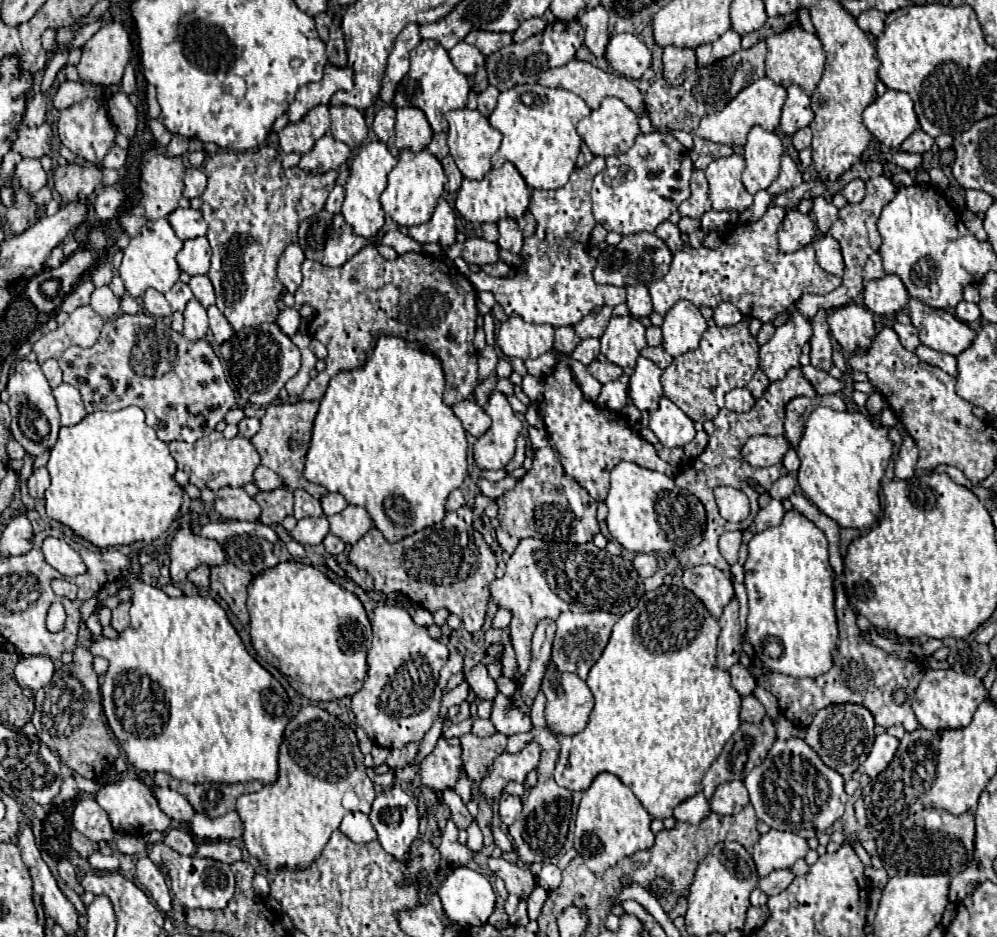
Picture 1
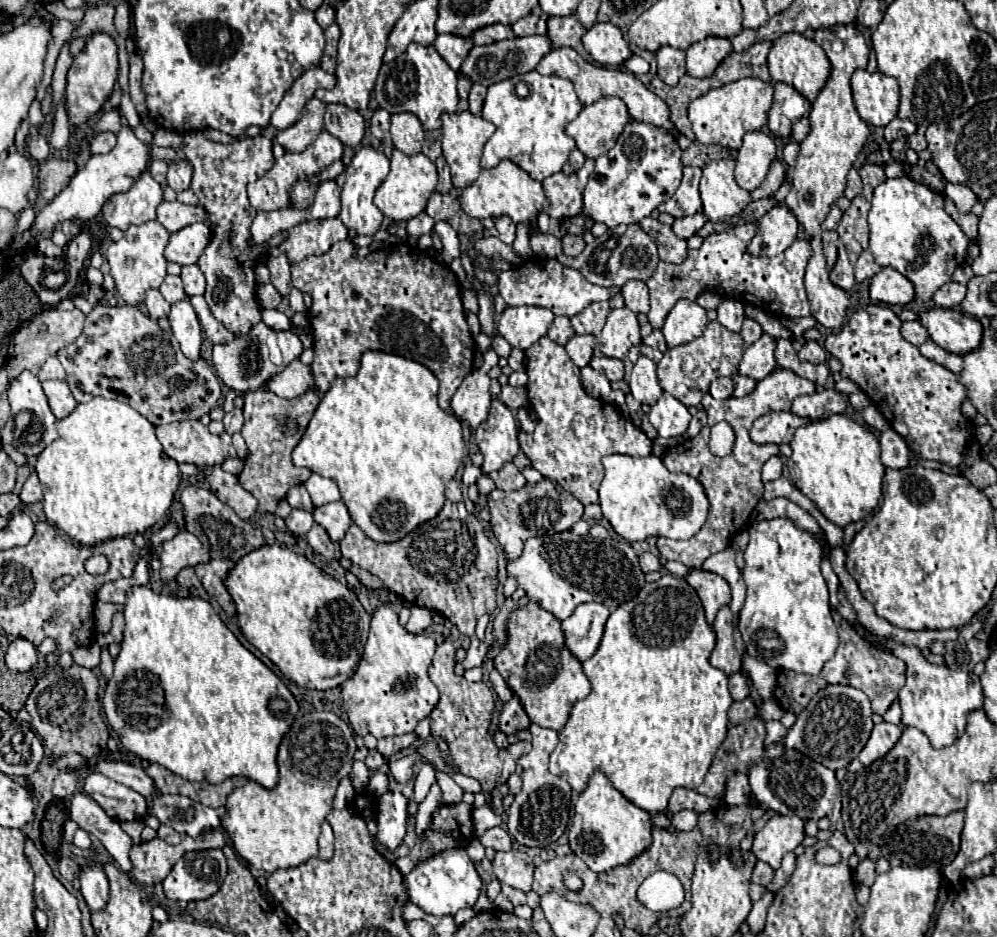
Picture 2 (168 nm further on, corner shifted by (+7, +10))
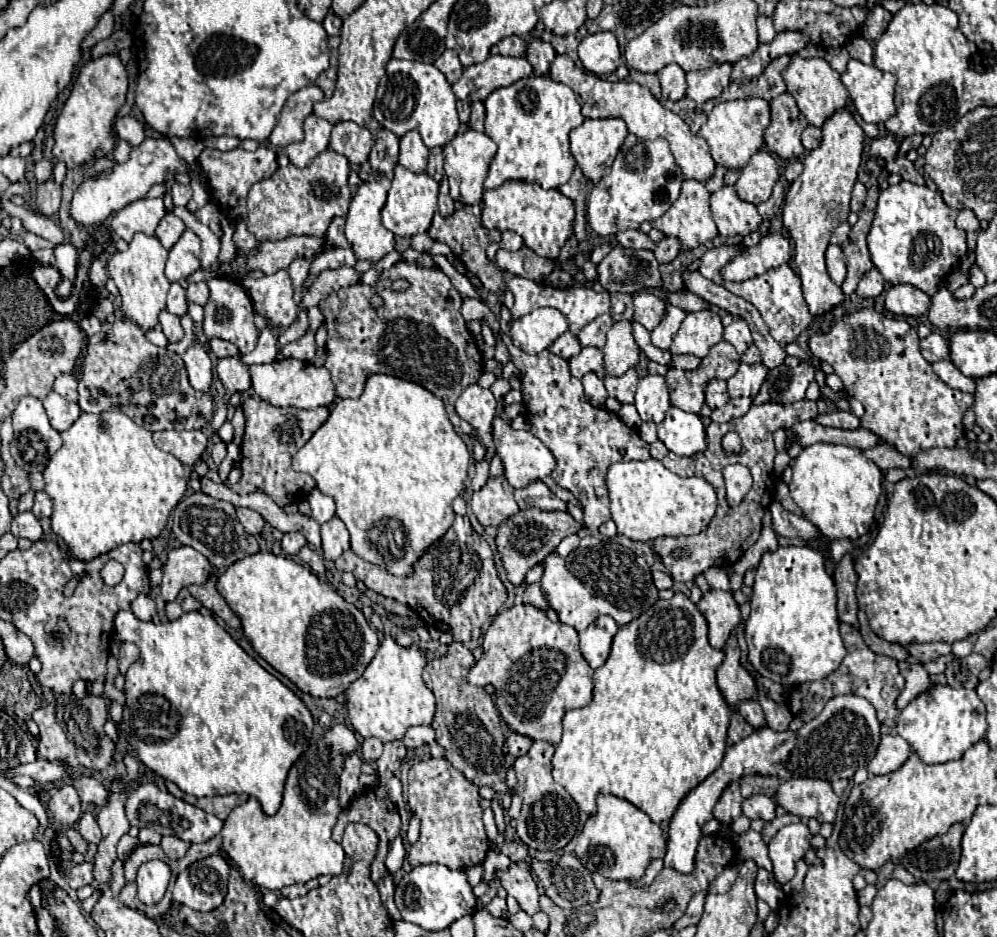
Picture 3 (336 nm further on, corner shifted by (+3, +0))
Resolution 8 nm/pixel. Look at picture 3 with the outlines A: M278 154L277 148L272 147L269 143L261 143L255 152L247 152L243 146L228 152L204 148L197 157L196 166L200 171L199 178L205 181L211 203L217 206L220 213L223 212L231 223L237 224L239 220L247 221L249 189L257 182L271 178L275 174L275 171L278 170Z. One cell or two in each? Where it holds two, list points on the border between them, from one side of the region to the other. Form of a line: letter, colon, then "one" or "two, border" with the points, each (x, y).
A: one

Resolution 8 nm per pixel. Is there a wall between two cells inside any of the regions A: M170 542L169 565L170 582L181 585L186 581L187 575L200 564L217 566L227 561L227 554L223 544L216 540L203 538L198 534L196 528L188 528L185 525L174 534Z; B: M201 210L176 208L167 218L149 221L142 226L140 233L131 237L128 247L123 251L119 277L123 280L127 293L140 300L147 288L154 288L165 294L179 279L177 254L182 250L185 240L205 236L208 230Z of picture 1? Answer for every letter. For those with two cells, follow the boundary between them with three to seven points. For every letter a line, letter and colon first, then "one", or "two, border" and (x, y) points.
A: one
B: two, border (167, 218), (173, 231), (183, 241)

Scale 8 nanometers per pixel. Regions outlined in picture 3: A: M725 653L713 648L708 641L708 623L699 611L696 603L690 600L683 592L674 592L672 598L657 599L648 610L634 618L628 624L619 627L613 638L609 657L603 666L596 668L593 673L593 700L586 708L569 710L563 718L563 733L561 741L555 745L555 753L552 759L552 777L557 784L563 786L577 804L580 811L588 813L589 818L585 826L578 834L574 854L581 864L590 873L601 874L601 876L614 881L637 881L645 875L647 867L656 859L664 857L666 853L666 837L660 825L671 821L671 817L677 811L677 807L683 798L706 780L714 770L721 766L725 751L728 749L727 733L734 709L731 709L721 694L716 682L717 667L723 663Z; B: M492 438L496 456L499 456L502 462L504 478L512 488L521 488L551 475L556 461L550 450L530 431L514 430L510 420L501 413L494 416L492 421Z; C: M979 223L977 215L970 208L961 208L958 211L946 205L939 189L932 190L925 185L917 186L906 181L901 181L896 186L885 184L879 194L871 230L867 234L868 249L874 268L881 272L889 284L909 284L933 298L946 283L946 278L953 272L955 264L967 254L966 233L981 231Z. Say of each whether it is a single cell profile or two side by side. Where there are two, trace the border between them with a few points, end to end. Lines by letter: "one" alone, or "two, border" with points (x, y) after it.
A: two, border (589, 815), (595, 811), (595, 798), (599, 793), (612, 793), (626, 799), (660, 824)
B: one
C: two, border (958, 211), (955, 223), (965, 233)

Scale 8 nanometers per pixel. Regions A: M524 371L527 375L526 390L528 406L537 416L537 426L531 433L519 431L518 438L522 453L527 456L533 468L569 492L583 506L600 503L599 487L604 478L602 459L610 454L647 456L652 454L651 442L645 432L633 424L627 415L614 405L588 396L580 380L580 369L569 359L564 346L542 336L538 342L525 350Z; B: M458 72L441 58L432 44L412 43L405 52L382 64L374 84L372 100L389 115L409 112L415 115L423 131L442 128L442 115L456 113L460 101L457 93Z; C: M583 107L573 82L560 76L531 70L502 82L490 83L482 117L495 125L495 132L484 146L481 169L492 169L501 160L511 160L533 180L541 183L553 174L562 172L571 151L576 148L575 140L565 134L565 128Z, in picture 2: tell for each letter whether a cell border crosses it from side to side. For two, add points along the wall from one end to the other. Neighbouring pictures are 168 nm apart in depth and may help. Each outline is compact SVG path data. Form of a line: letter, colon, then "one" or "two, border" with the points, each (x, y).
A: one
B: one
C: one

